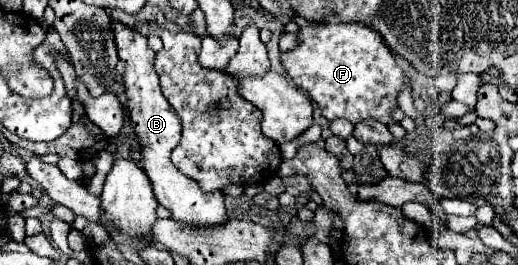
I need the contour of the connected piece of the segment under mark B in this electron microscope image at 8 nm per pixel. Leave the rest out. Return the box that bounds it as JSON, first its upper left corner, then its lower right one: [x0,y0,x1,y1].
[113,23,229,227]

